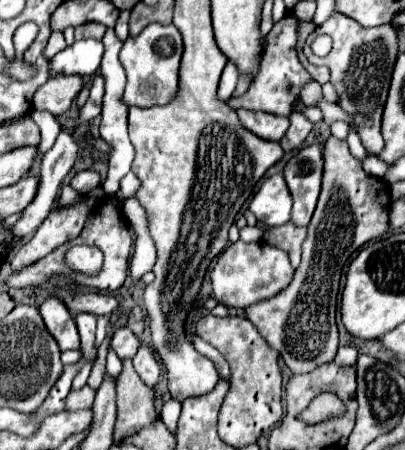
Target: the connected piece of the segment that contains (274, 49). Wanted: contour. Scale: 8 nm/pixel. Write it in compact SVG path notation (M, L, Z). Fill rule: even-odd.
M288 14L278 24L274 24L274 28L270 30L264 42L264 54L262 54L262 62L260 62L260 70L256 78L252 80L250 88L242 96L230 98L226 102L230 108L234 110L246 108L252 112L262 110L262 112L272 112L278 116L290 116L292 106L300 96L300 88L312 80L312 76L304 70L304 66L300 64L296 56L296 24L298 20Z

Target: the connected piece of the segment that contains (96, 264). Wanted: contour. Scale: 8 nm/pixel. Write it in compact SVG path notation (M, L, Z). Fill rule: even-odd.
M74 246L70 254L74 272L94 276L102 268L102 252L96 246Z

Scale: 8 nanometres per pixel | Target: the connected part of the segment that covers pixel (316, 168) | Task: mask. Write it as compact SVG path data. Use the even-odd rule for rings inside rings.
M312 144L294 154L284 166L284 180L292 194L292 222L296 226L306 226L316 208L316 200L322 184L322 148L324 144Z

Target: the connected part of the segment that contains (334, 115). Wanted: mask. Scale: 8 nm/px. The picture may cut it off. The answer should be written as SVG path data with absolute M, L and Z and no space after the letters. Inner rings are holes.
M320 98L316 106L322 110L324 122L326 122L328 126L330 126L332 122L336 122L336 120L344 120L344 114L346 114L346 112L344 112L338 104L332 104L332 102L328 102L326 98Z

